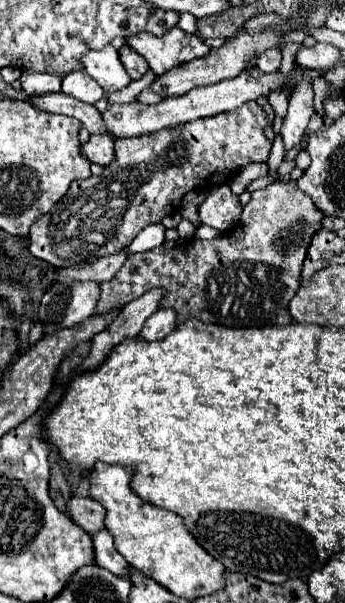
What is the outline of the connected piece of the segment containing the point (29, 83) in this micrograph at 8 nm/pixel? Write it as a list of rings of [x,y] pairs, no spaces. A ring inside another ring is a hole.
[[[22,73],[20,77],[22,89],[28,95],[42,95],[48,91],[60,91],[60,79],[50,73]]]

